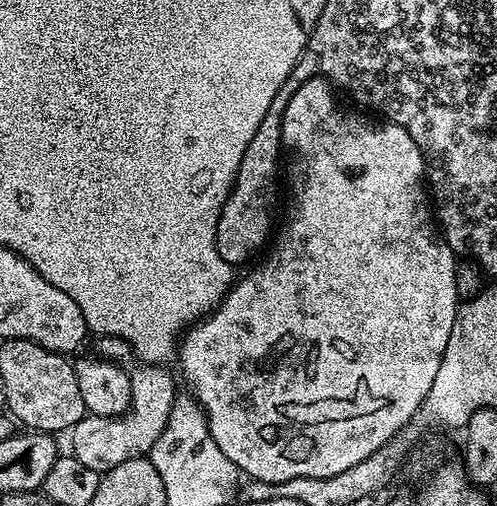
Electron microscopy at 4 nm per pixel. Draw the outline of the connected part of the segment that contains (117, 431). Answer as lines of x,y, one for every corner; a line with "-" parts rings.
137,365
137,368
132,368
129,380
135,390
133,402
125,414
115,419
86,414
84,419
79,420
71,429
73,458
83,461
87,469
104,473
115,469
115,465
123,465
123,461
128,459
148,456
158,435
163,433
171,417
173,403
179,397
179,391
169,384
168,377
161,371
164,370
157,365

